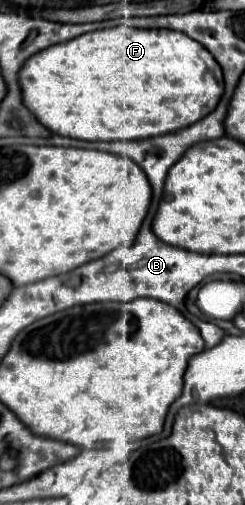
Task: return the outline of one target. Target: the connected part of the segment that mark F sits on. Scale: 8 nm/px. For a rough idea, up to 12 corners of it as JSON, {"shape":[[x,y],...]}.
{"shape":[[115,26],[19,70],[51,134],[139,140],[207,116],[221,68]]}

